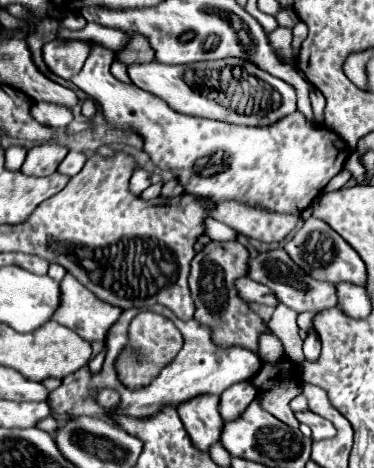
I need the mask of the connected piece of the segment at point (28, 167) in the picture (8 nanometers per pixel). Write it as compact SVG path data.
M54 142L32 146L28 150L26 162L22 164L22 172L28 176L48 176L56 172L58 164L64 160L66 154L68 154L68 148L54 144Z

